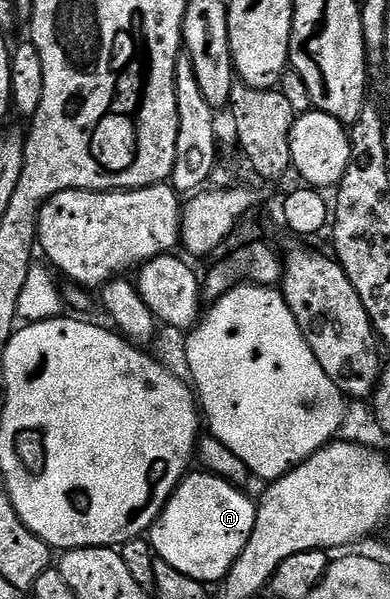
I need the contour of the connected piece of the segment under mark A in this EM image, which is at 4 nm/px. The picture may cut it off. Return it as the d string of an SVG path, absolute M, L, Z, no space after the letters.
M205 471L194 472L187 472L176 486L168 503L162 508L161 515L155 519L154 526L150 528L148 540L155 558L168 563L168 567L176 567L180 575L188 575L203 583L211 583L210 581L218 583L230 573L232 563L236 563L236 559L244 551L252 535L252 527L256 523L258 507L255 498L252 499L248 494L242 493L246 491L239 486Z

